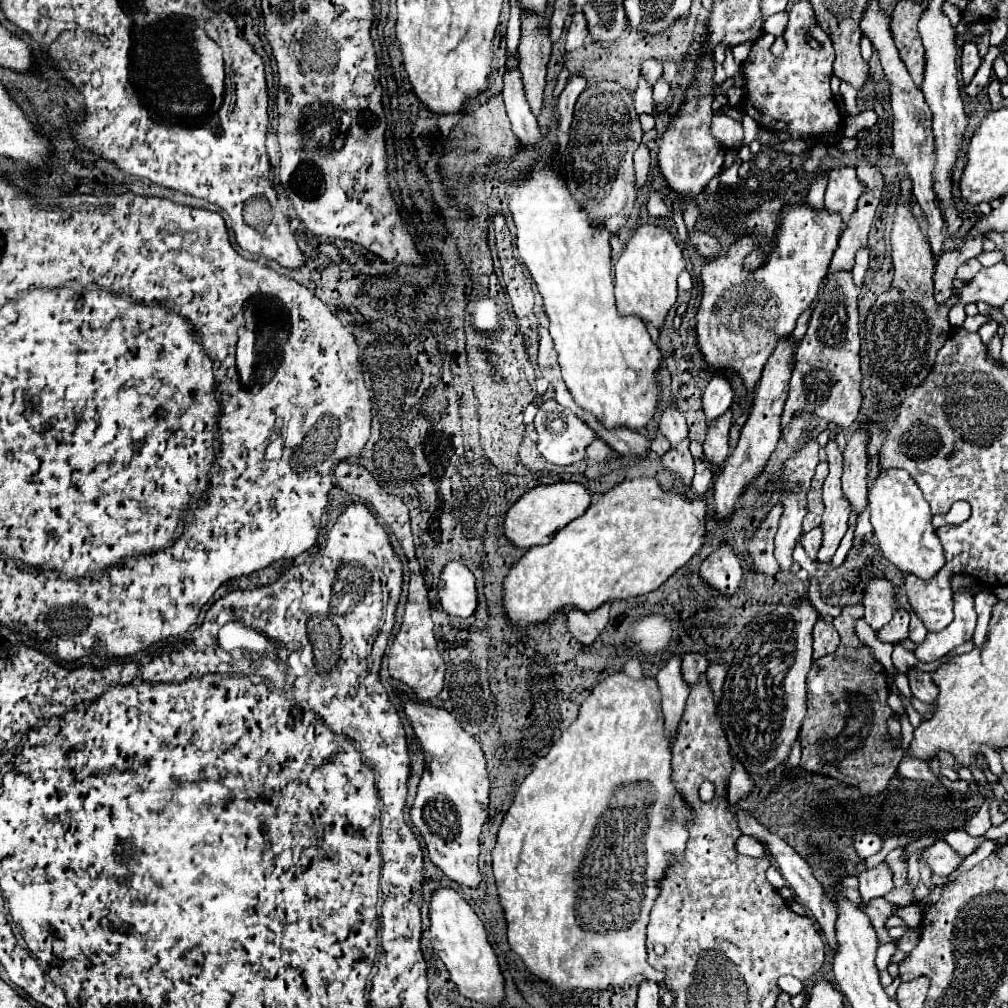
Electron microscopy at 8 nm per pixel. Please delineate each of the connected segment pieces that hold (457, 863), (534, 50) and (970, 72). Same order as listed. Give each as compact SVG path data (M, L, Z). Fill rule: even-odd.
M403 699L403 709L419 743L423 745L427 767L411 809L411 821L425 839L429 859L451 881L475 889L481 883L481 873L477 867L479 835L487 819L491 789L485 753L449 711L429 703L415 703L411 699Z
M547 3L547 11L541 15L527 9L521 11L519 69L523 73L527 101L535 115L539 115L539 109L541 109L547 61L551 53L551 39L549 39L551 13L553 13L553 7L549 3Z
M967 41L967 43L963 45L963 53L961 53L963 85L967 85L967 83L973 79L975 71L979 69L979 65L981 65L981 57L979 57L979 53L977 53L977 45L975 45L975 41Z

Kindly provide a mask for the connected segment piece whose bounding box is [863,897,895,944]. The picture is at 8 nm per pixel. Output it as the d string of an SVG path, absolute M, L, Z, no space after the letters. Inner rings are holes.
M879 897L879 899L871 899L871 901L863 907L863 911L865 911L867 917L871 919L871 923L873 923L875 931L877 931L877 938L881 941L881 944L891 942L892 939L888 934L888 930L885 928L885 921L893 915L895 905L893 905L893 903L887 903L883 897Z

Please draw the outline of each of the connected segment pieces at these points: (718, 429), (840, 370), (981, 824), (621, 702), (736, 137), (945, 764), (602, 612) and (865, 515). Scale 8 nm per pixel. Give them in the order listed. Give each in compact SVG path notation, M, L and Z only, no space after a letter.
M725 411L721 417L713 419L707 429L707 439L703 443L703 457L711 461L715 467L719 467L727 455L729 455L729 445L727 445L727 435L729 435L729 423L731 423L731 411Z
M835 271L825 279L817 295L809 329L797 349L797 365L789 383L789 397L783 411L783 425L791 421L797 409L825 417L827 421L847 429L859 413L861 405L861 371L859 371L859 313L857 299L861 287L855 285L851 271Z
M983 803L983 807L981 807L967 822L967 825L965 825L965 831L967 831L971 837L979 837L979 835L983 835L989 827L991 827L991 823L989 823L989 803Z
M613 673L605 677L605 681L597 683L589 697L583 701L579 709L579 717L573 721L573 725L561 735L561 739L551 747L547 757L537 761L533 773L525 777L521 787L517 789L517 795L503 819L503 825L497 835L497 845L493 849L493 873L499 889L499 901L507 917L507 937L511 949L523 959L525 967L537 975L539 979L559 987L559 989L603 989L607 983L623 985L629 977L641 975L655 979L655 982L663 981L663 972L652 969L647 963L647 949L645 949L645 927L649 919L649 911L655 903L655 895L659 893L659 879L663 877L663 871L667 869L667 855L675 855L677 859L683 859L685 841L687 841L687 829L685 821L691 819L691 809L683 803L683 799L677 795L673 783L671 783L671 747L665 741L663 733L663 715L661 715L661 703L659 703L659 687L655 679L641 679L635 681L627 677L625 673Z
M715 113L713 115L711 131L713 131L715 139L719 139L719 143L723 143L725 147L731 147L735 141L743 141L741 123L735 121L735 119L729 119L723 113Z
M940 752L938 754L938 759L940 762L940 771L951 781L959 780L959 776L953 770L953 765L955 763L954 756L949 752Z
M609 603L591 613L583 613L577 607L567 607L567 617L569 617L567 627L571 635L583 645L591 645L601 635L609 621Z
M865 509L863 513L859 513L859 517L857 517L855 535L861 535L861 533L873 533L873 527L869 523L869 509Z

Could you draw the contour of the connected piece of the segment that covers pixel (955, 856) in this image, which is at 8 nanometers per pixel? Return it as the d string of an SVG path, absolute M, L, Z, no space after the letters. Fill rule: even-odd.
M939 839L935 845L927 847L923 851L923 857L929 863L931 871L941 877L951 875L963 863L963 857L957 851L953 851L943 839Z

